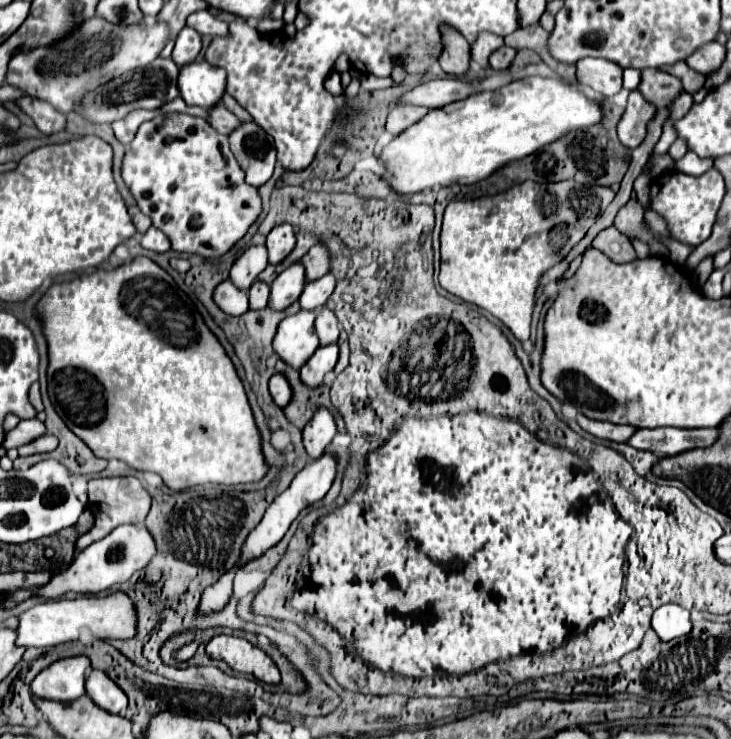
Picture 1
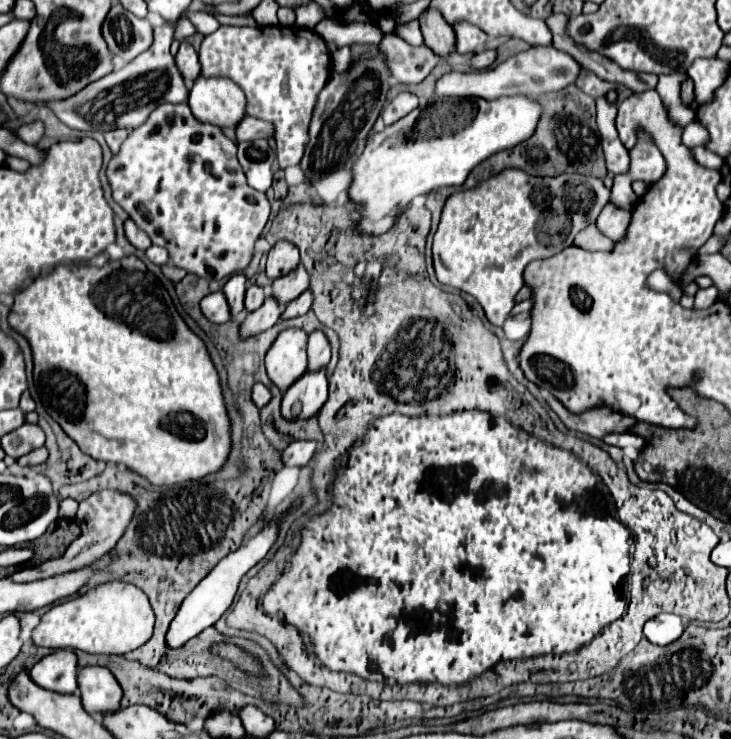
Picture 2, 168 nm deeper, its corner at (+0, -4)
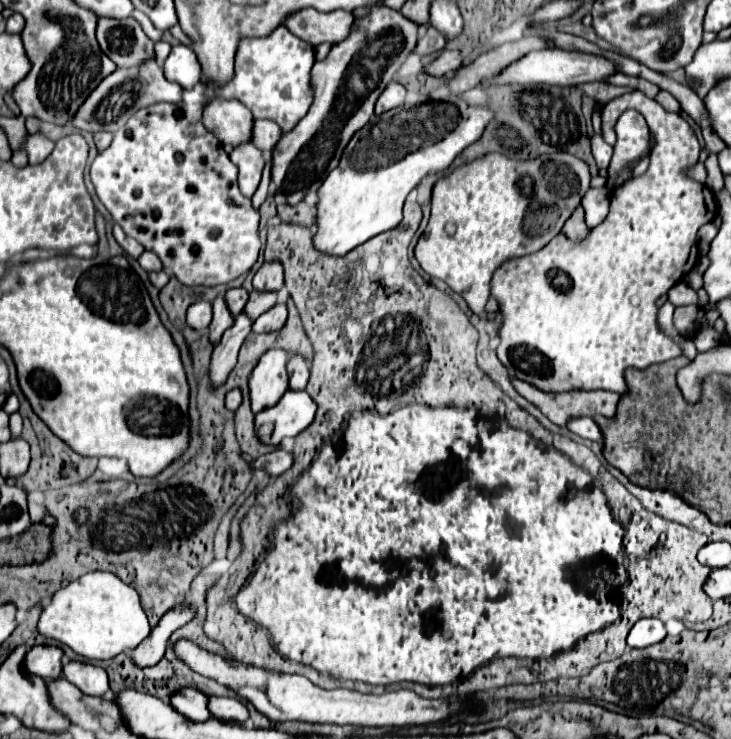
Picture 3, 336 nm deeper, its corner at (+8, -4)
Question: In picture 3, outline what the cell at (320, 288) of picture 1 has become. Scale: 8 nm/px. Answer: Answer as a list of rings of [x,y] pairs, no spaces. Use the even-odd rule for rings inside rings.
[[[276,304],[274,308],[270,308],[268,312],[264,312],[262,316],[258,316],[252,324],[252,332],[276,332],[286,324],[286,306],[284,304]]]

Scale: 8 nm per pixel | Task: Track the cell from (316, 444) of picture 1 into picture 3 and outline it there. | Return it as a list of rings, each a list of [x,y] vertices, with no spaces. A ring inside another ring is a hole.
[[[274,450],[274,452],[264,454],[258,460],[254,460],[252,466],[256,470],[264,470],[268,476],[274,478],[274,476],[284,474],[292,466],[292,454],[284,452],[284,450]]]

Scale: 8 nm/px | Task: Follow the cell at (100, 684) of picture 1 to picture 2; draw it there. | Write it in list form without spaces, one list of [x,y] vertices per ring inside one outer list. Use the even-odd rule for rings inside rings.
[[[102,666],[80,668],[78,686],[82,692],[82,704],[88,714],[100,718],[120,708],[122,688],[108,668]]]

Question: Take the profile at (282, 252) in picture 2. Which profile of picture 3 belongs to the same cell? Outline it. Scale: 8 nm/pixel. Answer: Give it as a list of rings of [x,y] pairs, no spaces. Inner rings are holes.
[[[264,262],[254,276],[254,288],[260,292],[278,292],[284,286],[284,270],[278,262]]]

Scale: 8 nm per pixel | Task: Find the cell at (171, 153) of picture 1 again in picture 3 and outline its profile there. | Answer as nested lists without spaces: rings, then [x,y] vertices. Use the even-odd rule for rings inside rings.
[[[198,82],[190,90],[182,89],[182,101],[178,102],[178,104],[160,102],[160,104],[146,106],[146,108],[138,110],[134,116],[130,116],[128,122],[114,134],[112,144],[104,152],[100,152],[96,156],[96,160],[92,162],[92,166],[90,166],[90,178],[92,178],[92,184],[94,184],[96,196],[106,206],[106,210],[110,212],[110,216],[122,226],[124,234],[128,234],[134,240],[138,240],[146,250],[158,254],[158,258],[162,260],[164,266],[172,266],[174,268],[174,276],[180,280],[180,284],[184,284],[184,286],[218,286],[218,284],[228,284],[228,282],[236,280],[238,276],[246,274],[256,264],[256,260],[258,260],[258,252],[260,252],[258,220],[260,220],[260,214],[258,214],[258,210],[252,208],[250,198],[244,198],[240,194],[240,190],[238,190],[238,184],[236,184],[238,168],[230,162],[230,158],[224,152],[220,140],[216,140],[216,136],[212,136],[201,122],[205,91],[203,84]]]

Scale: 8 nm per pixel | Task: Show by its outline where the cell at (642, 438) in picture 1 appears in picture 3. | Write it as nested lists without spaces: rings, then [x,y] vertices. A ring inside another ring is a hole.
[[[570,418],[570,422],[568,422],[566,428],[570,432],[578,434],[580,438],[602,442],[602,432],[600,432],[600,428],[596,426],[596,422],[592,418]]]

